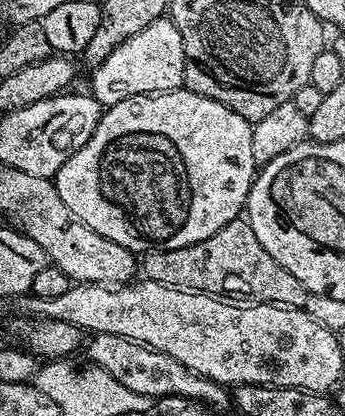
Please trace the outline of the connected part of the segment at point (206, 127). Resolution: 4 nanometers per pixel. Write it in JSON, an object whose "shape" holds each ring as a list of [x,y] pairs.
{"shape":[[[181,86],[165,92],[134,94],[122,98],[117,104],[109,104],[103,109],[90,142],[86,142],[86,146],[82,146],[73,156],[66,158],[64,165],[56,171],[54,183],[62,202],[70,206],[70,214],[86,222],[86,226],[90,226],[94,234],[102,234],[104,240],[114,242],[121,250],[128,251],[129,248],[137,254],[151,252],[154,248],[176,250],[210,238],[210,234],[216,234],[218,230],[222,230],[222,226],[237,219],[245,211],[248,195],[252,189],[252,181],[256,179],[258,171],[258,165],[254,162],[254,149],[250,146],[251,137],[252,124],[246,118],[242,118],[242,114],[230,110],[230,106],[226,106],[221,100],[191,92],[189,88]]]}

